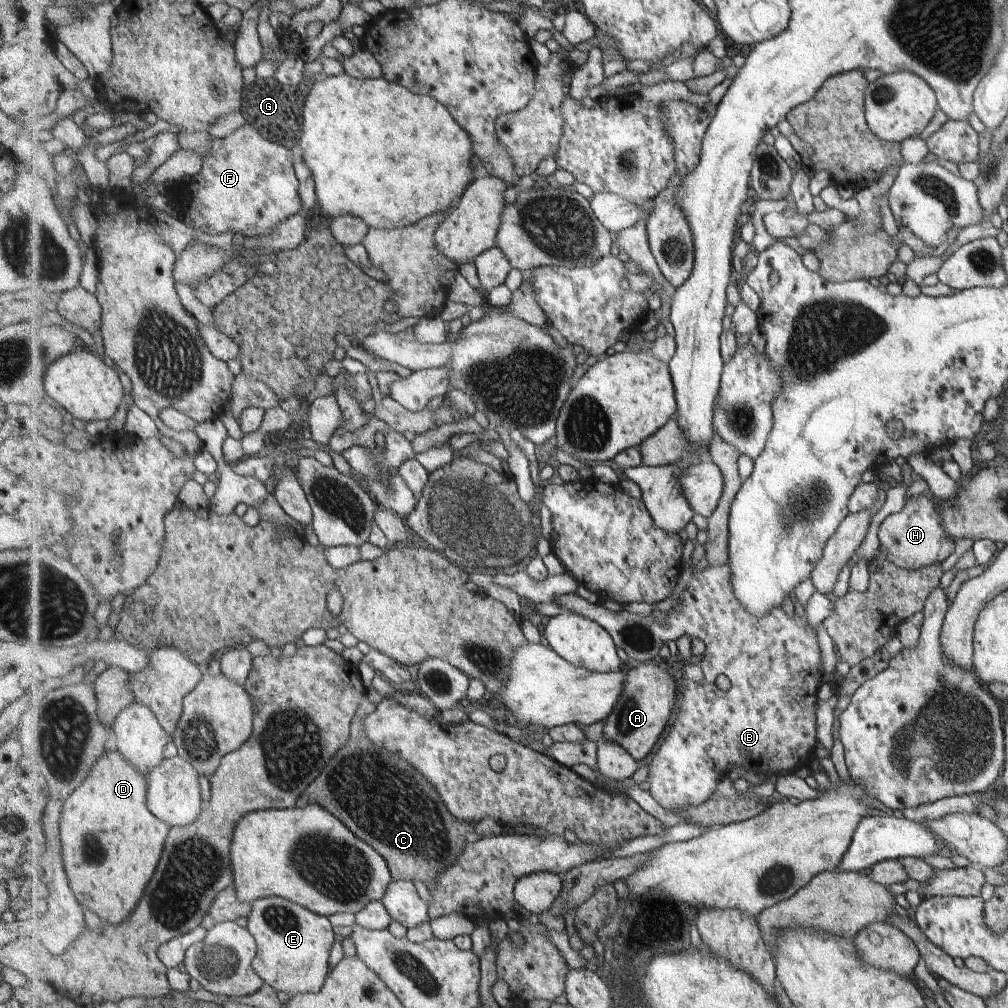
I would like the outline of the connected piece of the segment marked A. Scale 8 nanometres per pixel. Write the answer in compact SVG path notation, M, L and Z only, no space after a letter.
M649 660L629 670L626 676L623 692L613 712L605 720L603 738L618 742L637 760L643 760L651 754L669 724L679 683L675 684L675 678L667 670Z

